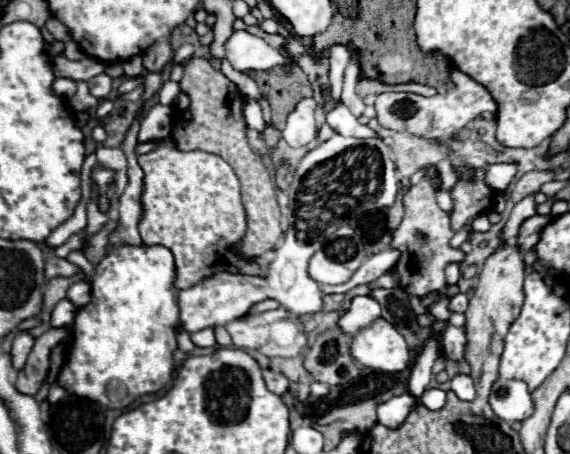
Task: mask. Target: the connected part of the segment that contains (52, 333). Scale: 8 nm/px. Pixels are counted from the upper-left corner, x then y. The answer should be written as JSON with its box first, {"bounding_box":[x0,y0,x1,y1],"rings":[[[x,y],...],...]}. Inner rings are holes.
{"bounding_box":[16,327,70,395],"rings":[[[50,327],[46,333],[42,333],[30,355],[28,355],[28,361],[26,361],[26,367],[18,373],[18,381],[16,381],[16,389],[24,395],[36,395],[38,389],[42,387],[44,379],[46,379],[46,371],[48,371],[48,355],[50,355],[50,349],[66,339],[70,335],[68,329],[64,327]]]}

